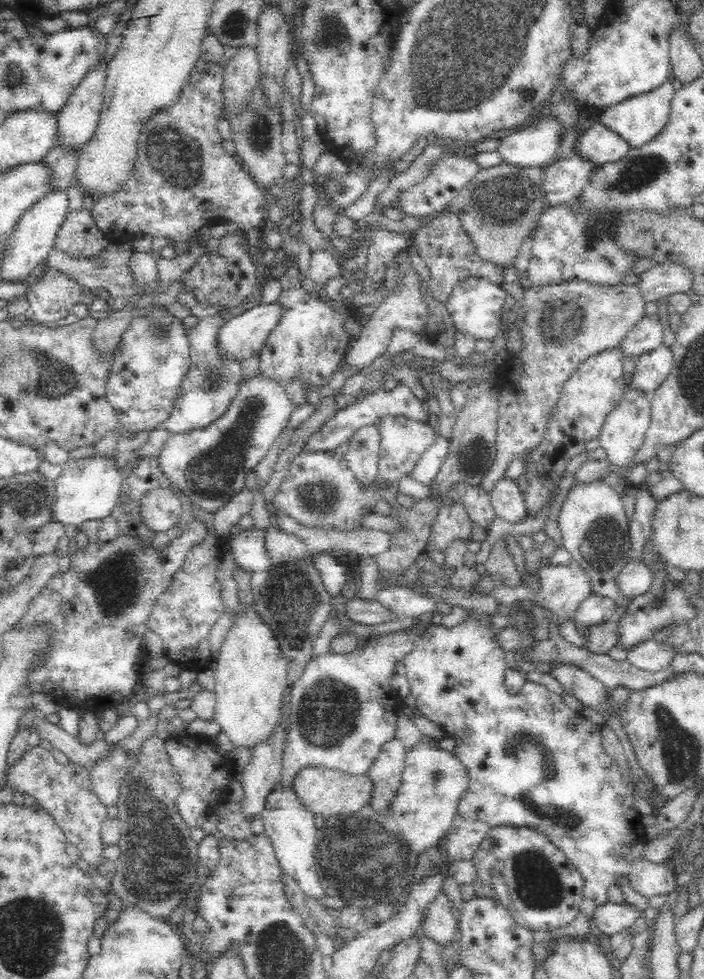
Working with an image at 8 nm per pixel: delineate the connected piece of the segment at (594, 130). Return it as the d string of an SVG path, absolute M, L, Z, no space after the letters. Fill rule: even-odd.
M592 122L576 142L575 150L580 155L600 163L615 163L628 156L632 150L629 142L604 123Z

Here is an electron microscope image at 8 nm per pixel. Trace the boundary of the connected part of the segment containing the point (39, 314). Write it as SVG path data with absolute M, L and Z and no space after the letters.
M49 267L42 277L38 278L32 292L27 294L29 306L25 315L31 320L40 322L40 324L56 324L56 320L60 320L68 315L68 308L72 304L76 304L81 300L87 300L81 293L81 284L65 272L57 268Z

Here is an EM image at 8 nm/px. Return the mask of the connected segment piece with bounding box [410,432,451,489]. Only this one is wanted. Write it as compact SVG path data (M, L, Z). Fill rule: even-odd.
M434 432L430 446L420 454L420 458L412 466L410 476L416 483L423 484L429 489L434 488L438 472L448 456L450 443L448 438L444 438L439 432Z

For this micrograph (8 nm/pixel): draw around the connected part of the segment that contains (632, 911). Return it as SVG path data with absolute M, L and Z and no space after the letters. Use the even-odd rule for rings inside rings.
M632 904L600 905L593 914L593 924L598 932L613 935L633 926L634 921L640 918L640 910Z

